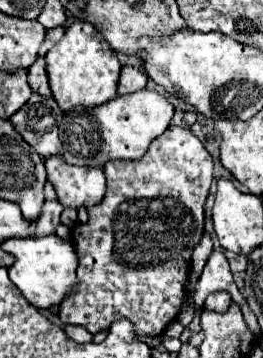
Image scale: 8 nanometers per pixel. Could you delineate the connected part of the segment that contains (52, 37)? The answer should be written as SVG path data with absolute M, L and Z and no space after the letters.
M56 27L56 29L50 29L50 31L46 31L46 39L44 39L44 43L42 43L42 47L40 47L40 53L38 55L46 55L48 53L48 49L60 39L64 35L64 27Z

